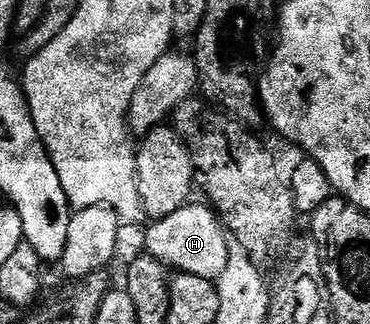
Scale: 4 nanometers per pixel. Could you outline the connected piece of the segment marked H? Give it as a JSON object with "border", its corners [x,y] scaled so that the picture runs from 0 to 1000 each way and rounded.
{"border":[[[505,630],[454,667],[403,688],[392,781],[432,802],[470,840],[586,864],[622,799],[624,750],[592,670],[565,633]]]}

